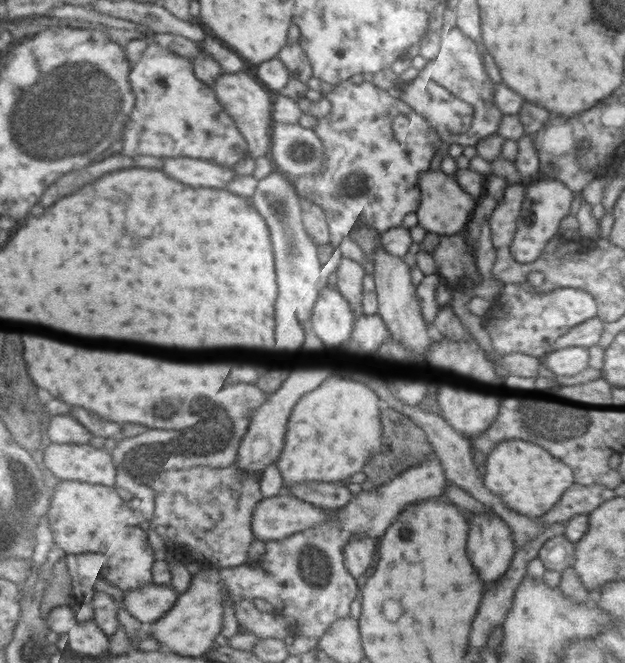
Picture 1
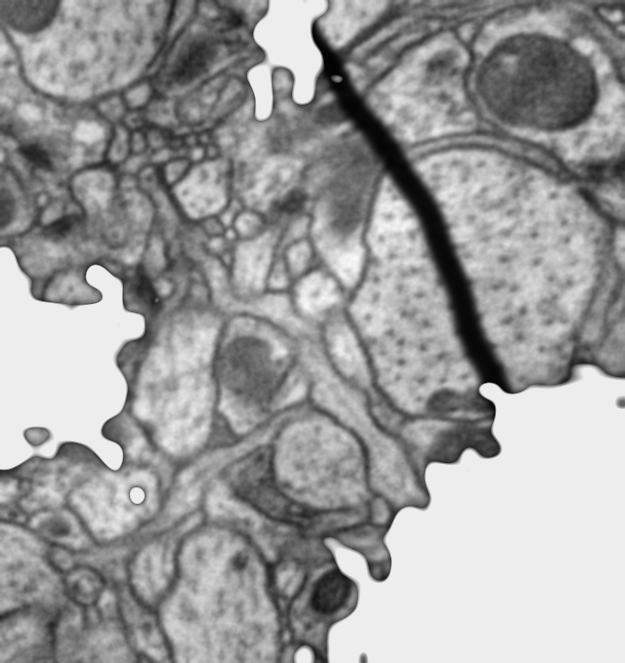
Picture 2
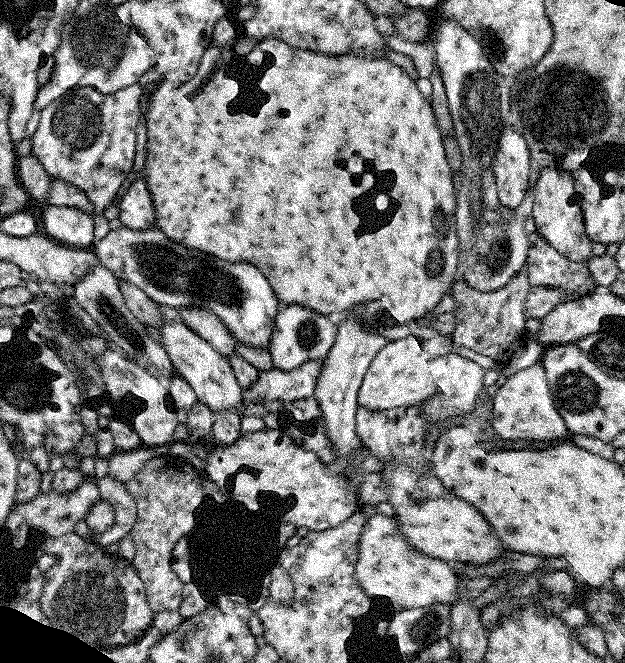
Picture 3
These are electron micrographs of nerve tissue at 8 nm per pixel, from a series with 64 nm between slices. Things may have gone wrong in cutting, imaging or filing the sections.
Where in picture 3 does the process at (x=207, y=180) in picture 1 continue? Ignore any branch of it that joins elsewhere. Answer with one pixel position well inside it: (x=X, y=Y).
(x=136, y=209)

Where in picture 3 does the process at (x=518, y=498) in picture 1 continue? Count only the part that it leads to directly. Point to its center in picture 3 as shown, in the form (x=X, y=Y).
(x=399, y=577)

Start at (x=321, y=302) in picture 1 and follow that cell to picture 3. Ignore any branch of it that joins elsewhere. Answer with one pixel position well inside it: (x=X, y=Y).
(x=295, y=335)

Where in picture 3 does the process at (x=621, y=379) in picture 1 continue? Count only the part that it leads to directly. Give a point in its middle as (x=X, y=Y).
(x=214, y=648)

